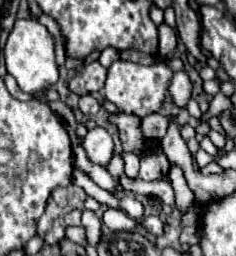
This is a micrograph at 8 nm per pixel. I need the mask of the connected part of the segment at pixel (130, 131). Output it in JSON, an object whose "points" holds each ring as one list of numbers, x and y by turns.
{"points":[[114,114,112,122,118,126,120,130,120,140,126,152,136,150,140,152,140,156,146,154,146,150,150,147,150,142,145,141,142,132,140,132,140,118,134,114]]}

